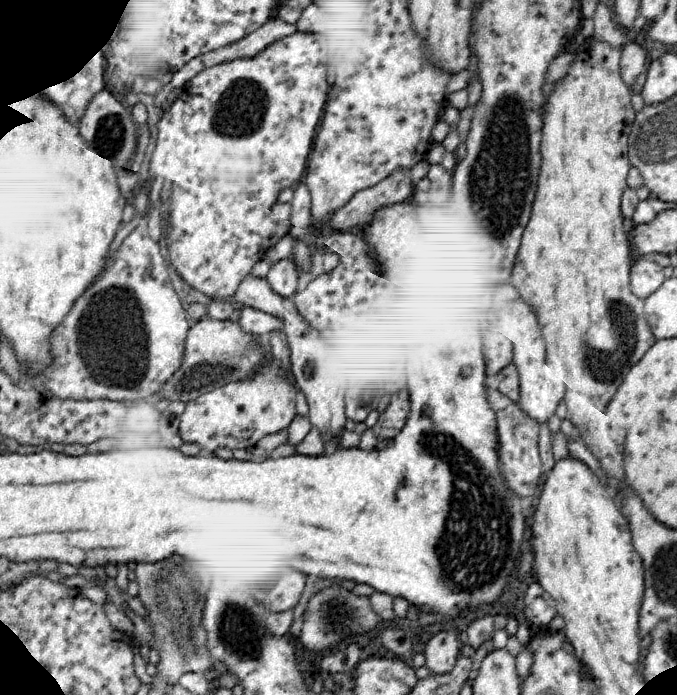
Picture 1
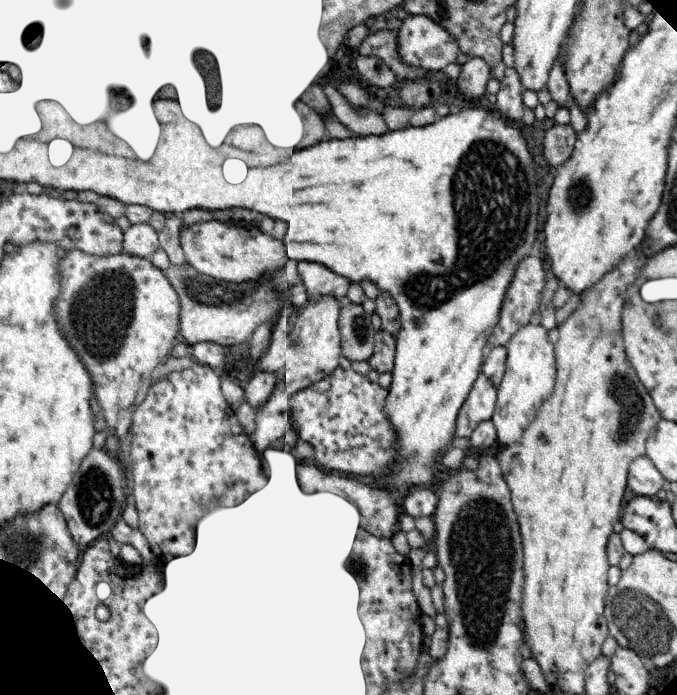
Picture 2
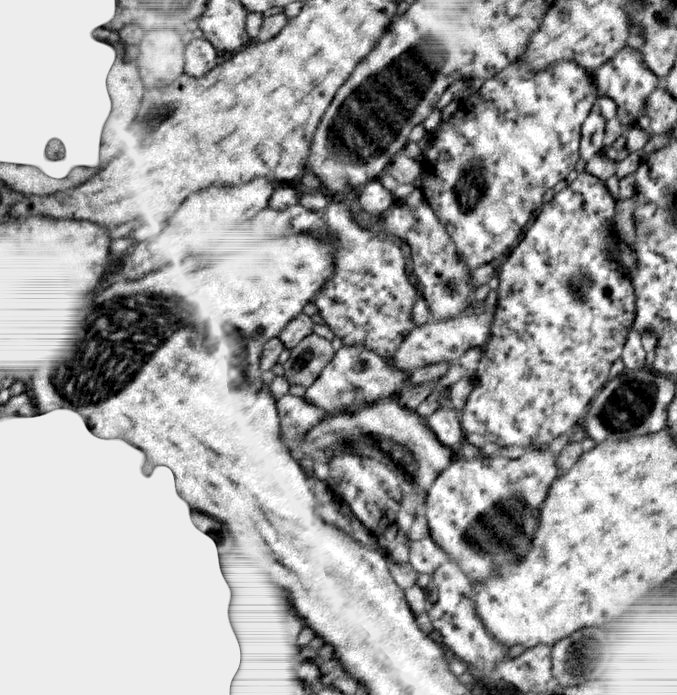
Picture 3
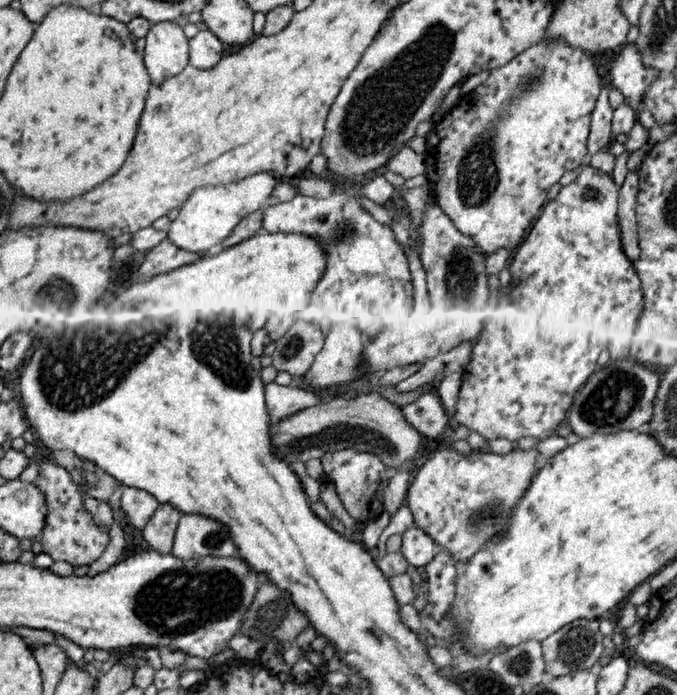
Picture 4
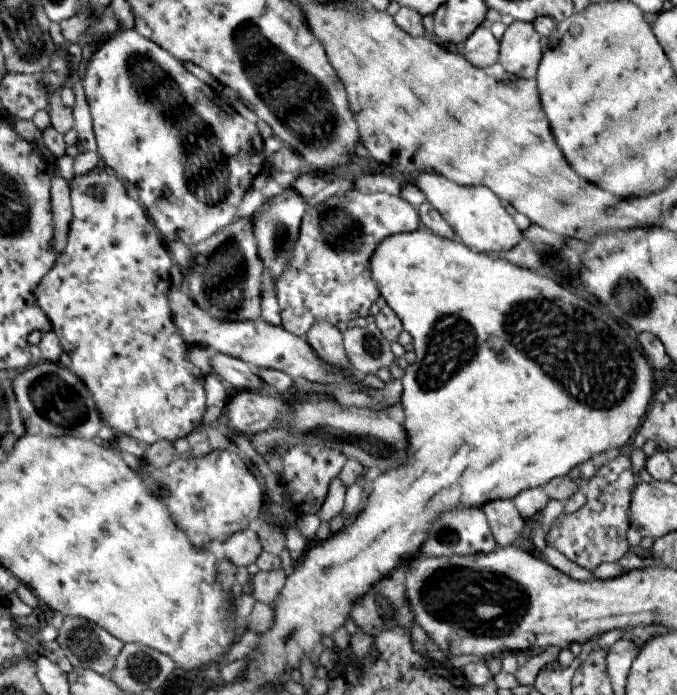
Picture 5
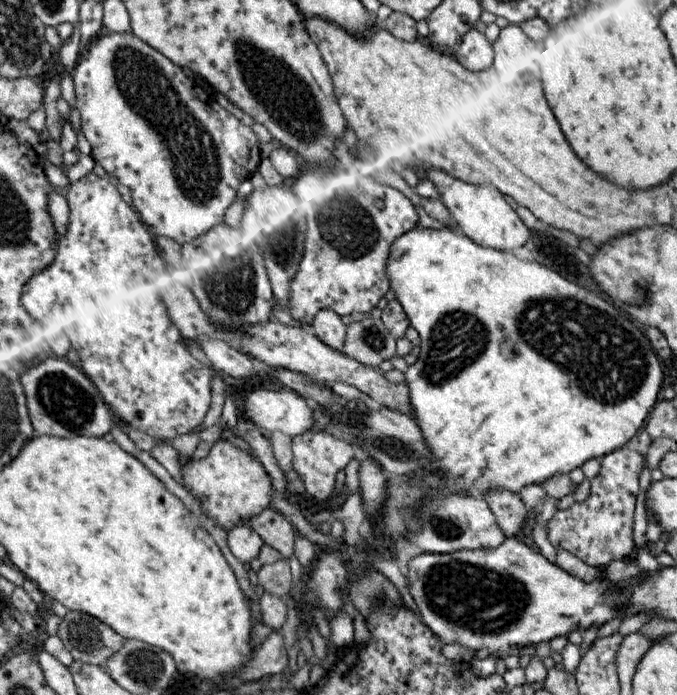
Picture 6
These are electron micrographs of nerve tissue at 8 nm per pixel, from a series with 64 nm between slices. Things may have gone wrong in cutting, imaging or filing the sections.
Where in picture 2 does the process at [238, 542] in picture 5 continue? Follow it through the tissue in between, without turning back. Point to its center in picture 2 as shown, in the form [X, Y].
[140, 239]

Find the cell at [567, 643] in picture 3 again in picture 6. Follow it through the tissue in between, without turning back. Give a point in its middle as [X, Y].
[87, 640]

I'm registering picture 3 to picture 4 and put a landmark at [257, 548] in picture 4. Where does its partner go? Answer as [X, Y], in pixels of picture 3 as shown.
[264, 542]

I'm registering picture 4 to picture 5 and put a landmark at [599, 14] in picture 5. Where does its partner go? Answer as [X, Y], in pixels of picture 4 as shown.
[87, 15]

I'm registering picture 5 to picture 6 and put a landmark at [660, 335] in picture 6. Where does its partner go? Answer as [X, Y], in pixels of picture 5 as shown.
[654, 338]

